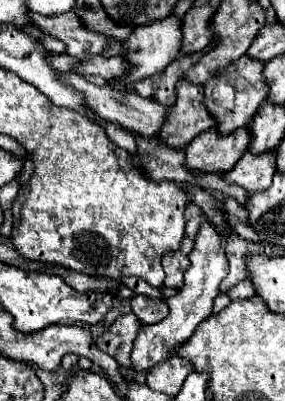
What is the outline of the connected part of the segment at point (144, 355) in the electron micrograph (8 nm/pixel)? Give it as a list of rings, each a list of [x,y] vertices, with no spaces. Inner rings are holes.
[[[203,228],[195,238],[195,248],[189,254],[189,268],[185,272],[185,286],[179,290],[177,296],[167,300],[169,316],[157,324],[141,326],[139,336],[135,338],[133,352],[131,352],[131,370],[137,374],[147,374],[151,368],[159,366],[169,358],[169,352],[183,344],[195,328],[211,316],[213,300],[219,296],[219,284],[227,276],[227,256],[223,252],[223,242],[219,240],[219,232],[215,228]]]

